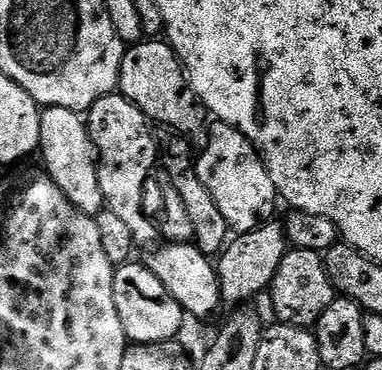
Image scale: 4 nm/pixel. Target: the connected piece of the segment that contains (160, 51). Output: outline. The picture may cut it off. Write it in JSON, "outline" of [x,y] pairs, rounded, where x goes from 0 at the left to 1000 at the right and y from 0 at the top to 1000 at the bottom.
{"outline":[[[369,105],[361,122],[340,119],[322,149],[312,249],[364,300],[374,300],[393,330],[435,338],[463,359],[487,359],[495,370],[526,381],[537,370],[537,284],[516,251],[495,232],[484,178],[463,154],[453,124],[421,105]]]}

